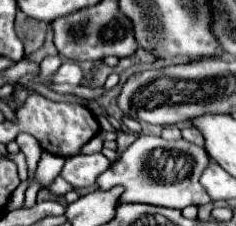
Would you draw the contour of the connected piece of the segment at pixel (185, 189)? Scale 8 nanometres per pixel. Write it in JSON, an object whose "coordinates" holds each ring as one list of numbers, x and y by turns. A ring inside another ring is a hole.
{"coordinates":[[139,136,109,170,105,170,97,178,97,186,101,190,109,190,111,186,125,186,125,194,121,202,143,202,153,206,167,206,167,208,185,208,189,204,207,204,211,198,207,196,205,188,199,184,199,178,205,166,211,164,211,158,203,146,195,146,187,140,167,142,157,136]]}

